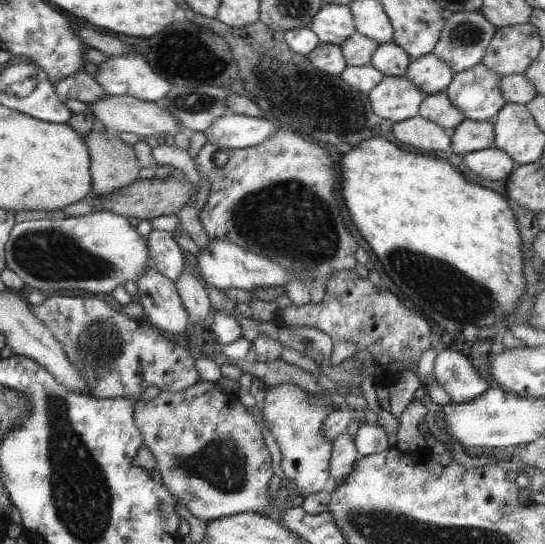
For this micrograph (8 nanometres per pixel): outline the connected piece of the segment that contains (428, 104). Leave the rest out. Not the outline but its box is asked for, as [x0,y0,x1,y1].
[418,92,464,132]

